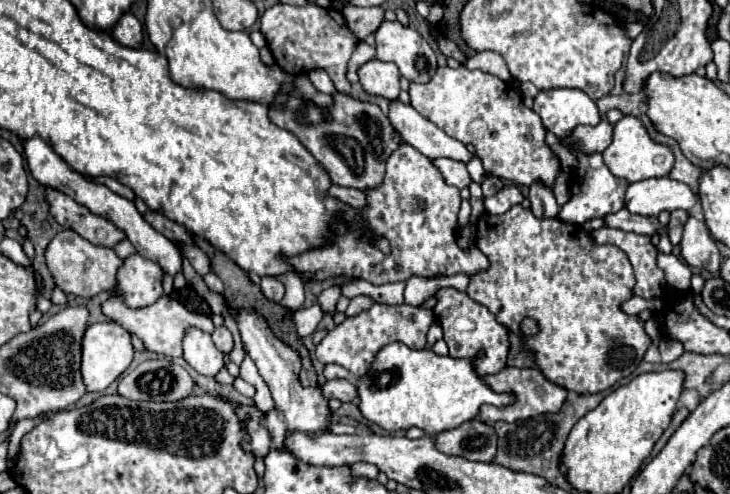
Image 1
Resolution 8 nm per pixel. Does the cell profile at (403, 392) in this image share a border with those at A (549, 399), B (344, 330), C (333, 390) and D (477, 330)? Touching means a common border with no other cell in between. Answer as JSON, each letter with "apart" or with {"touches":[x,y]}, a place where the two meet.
{"A":{"touches":[499,392]},"B":{"touches":[386,345]},"C":{"touches":[356,390]},"D":{"touches":[472,363]}}

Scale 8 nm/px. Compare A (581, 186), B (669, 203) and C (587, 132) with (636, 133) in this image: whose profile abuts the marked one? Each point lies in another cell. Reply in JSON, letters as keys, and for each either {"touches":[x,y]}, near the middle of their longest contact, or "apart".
{"A":{"touches":[611,172]},"B":{"touches":[649,178]},"C":{"touches":[610,141]}}

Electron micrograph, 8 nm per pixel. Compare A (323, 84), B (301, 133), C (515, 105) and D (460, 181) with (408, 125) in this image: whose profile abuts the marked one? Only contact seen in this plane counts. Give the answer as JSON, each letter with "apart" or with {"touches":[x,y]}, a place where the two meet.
{"A":"apart","B":{"touches":[393,127]},"C":{"touches":[436,125]},"D":{"touches":[450,158]}}

